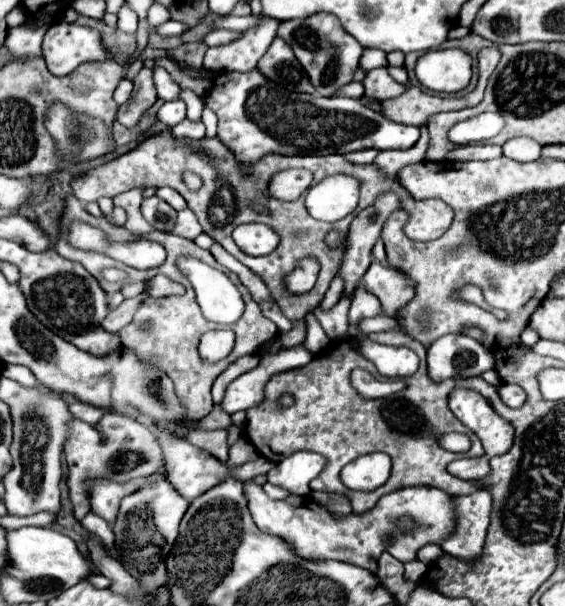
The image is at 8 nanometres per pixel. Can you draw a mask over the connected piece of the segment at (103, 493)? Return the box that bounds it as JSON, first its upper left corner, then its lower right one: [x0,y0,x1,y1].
[89,476,157,526]

